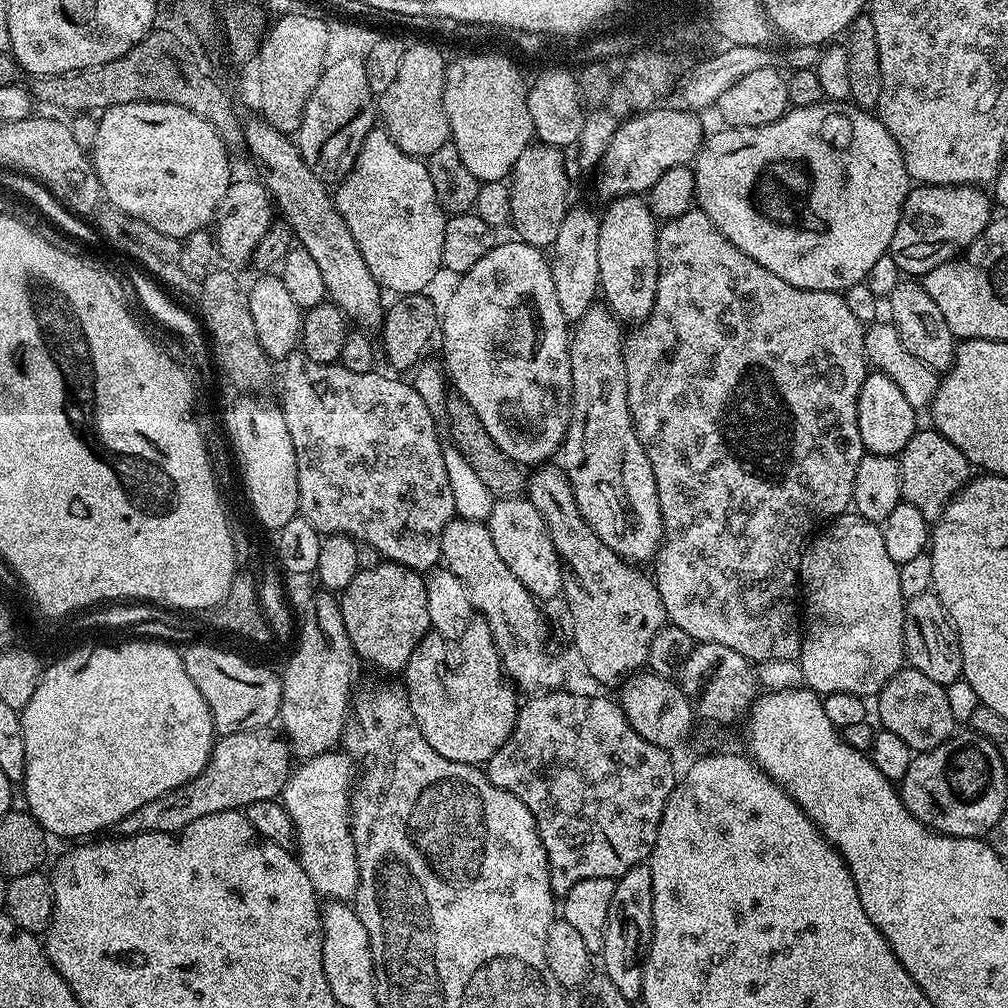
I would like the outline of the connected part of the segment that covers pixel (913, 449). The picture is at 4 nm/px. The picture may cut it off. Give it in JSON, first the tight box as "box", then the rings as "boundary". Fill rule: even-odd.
{"box":[898,430,974,522],"boundary":[[[917,430],[900,452],[898,457],[902,478],[900,495],[903,503],[914,506],[914,510],[921,512],[922,518],[935,522],[943,514],[949,500],[968,483],[974,468],[968,463],[966,454],[958,450],[958,446],[942,438],[940,432],[927,431]]]}

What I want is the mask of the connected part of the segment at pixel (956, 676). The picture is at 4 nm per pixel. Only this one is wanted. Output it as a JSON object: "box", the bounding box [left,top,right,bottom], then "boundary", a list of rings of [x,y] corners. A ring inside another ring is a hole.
{"box":[904,590,962,686],"boundary":[[[929,590],[904,605],[904,654],[907,663],[916,668],[926,678],[945,686],[961,679],[962,650],[942,602],[936,593]]]}

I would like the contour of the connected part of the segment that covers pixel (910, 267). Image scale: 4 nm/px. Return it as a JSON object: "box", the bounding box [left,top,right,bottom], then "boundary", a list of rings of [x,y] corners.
{"box":[890,184,994,278],"boundary":[[[922,184],[913,187],[902,206],[902,214],[898,218],[898,230],[894,230],[890,249],[890,255],[901,273],[912,278],[923,277],[924,273],[934,270],[947,260],[955,260],[964,249],[969,248],[994,216],[994,212],[988,209],[989,193],[987,196],[984,192],[987,191],[983,187],[962,184]]]}

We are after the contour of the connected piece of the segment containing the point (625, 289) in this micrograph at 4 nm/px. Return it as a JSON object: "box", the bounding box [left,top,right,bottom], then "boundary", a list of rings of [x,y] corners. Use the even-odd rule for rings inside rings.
{"box":[598,194,658,322],"boundary":[[[640,194],[617,196],[605,208],[608,209],[600,216],[598,230],[599,291],[603,303],[617,320],[642,322],[652,313],[658,290],[658,221],[648,209],[647,199]]]}

